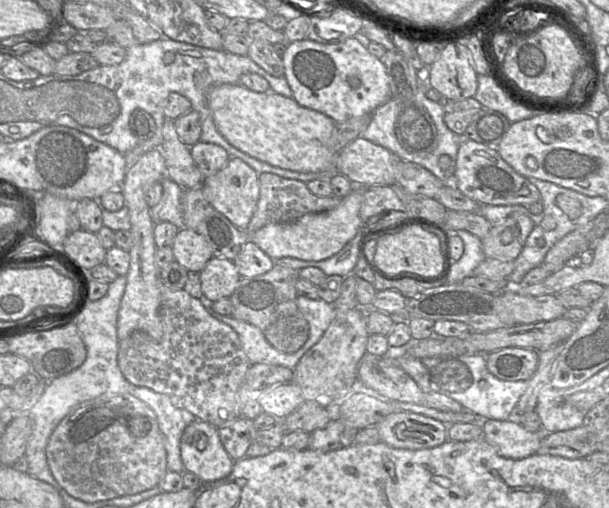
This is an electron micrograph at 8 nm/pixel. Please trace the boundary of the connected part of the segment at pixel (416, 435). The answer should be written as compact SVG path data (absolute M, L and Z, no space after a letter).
M395 411L376 424L380 442L394 448L428 449L446 442L447 425L412 412Z

